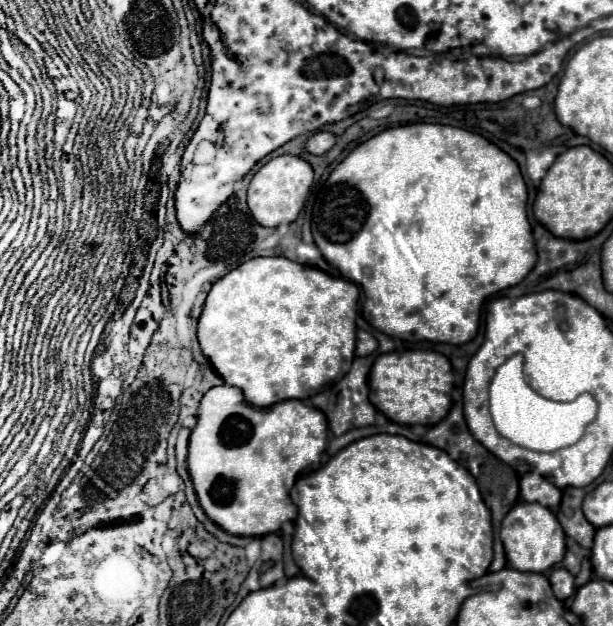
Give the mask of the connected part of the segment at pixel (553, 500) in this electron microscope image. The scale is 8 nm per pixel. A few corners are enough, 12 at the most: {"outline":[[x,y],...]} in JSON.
{"outline":[[526,473],[520,497],[556,509],[562,493],[546,477]]}

